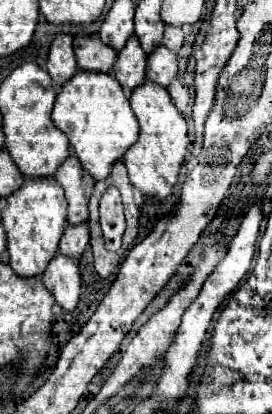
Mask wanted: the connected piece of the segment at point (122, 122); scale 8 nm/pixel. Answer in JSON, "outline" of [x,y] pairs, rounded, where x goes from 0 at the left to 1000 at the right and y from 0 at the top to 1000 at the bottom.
{"outline":[[[290,167],[283,181],[224,210],[188,287],[195,302],[246,326],[268,374],[349,437],[401,423],[415,394],[452,384],[460,365],[504,345],[511,326],[511,297],[452,210],[393,176],[313,176]]]}

